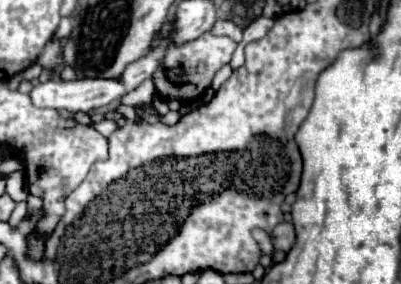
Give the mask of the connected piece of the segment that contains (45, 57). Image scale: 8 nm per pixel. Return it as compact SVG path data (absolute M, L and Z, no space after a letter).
M54 37L54 39L44 47L44 51L40 53L38 63L40 63L42 67L46 67L46 69L54 69L54 65L58 65L60 61L62 61L62 57L60 57L60 41Z

